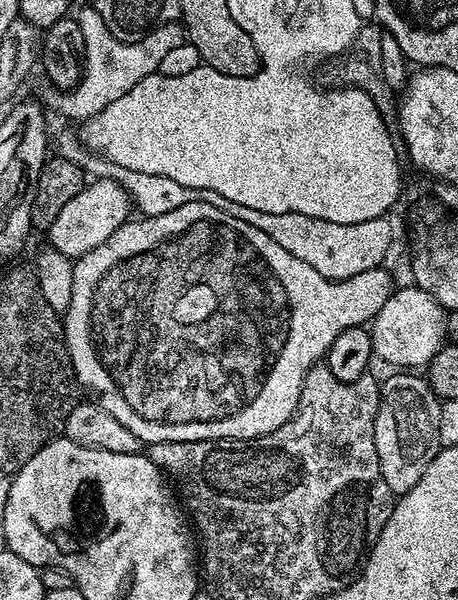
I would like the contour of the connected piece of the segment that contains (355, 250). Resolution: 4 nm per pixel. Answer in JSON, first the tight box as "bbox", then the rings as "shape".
{"bbox":[237,208,391,281],"shape":[[[238,208],[237,219],[245,219],[245,223],[253,223],[265,235],[272,237],[289,255],[297,255],[301,263],[309,263],[313,271],[321,271],[330,281],[344,281],[353,275],[361,275],[361,271],[378,269],[384,264],[387,252],[391,249],[391,225],[387,217],[365,219],[365,223],[329,223],[325,219],[313,219],[309,215],[296,213],[262,213],[252,208]]]}

